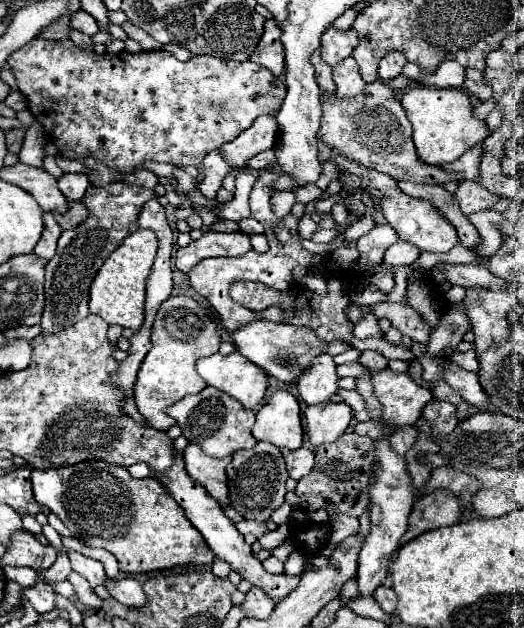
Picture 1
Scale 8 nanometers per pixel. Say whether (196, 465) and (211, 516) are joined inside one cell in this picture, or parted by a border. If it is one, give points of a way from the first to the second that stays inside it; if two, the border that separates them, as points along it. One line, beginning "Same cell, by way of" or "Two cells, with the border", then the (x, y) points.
Two cells, with the border (182, 453), (188, 474), (196, 482), (199, 482), (216, 502), (223, 506)

